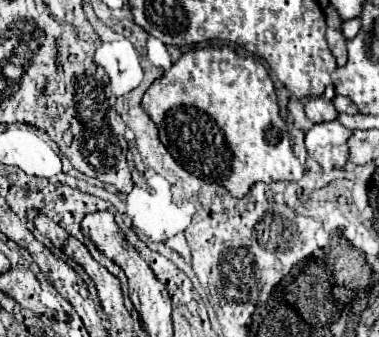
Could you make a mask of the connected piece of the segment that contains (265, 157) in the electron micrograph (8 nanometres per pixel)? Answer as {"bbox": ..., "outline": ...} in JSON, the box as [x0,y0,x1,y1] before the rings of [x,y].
{"bbox":[142,46,304,198],"outline":[[[228,46],[190,50],[146,90],[142,106],[156,122],[162,144],[178,164],[202,180],[226,186],[234,198],[242,198],[256,182],[300,180],[304,174],[302,164],[292,152],[290,134],[278,110],[272,78],[264,62],[254,56],[238,56],[236,50]]]}

